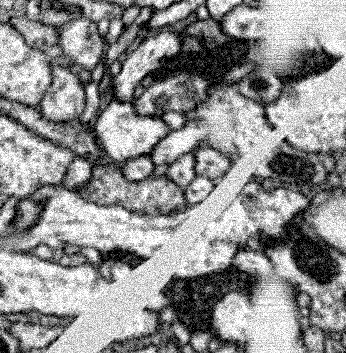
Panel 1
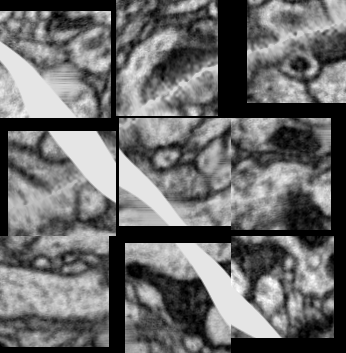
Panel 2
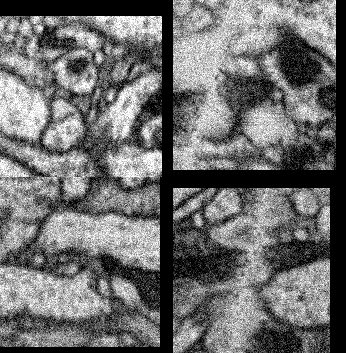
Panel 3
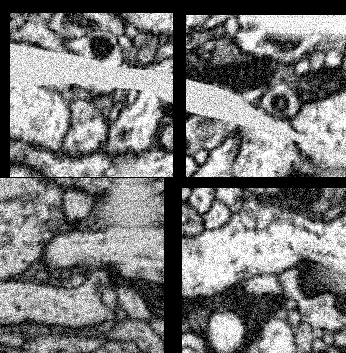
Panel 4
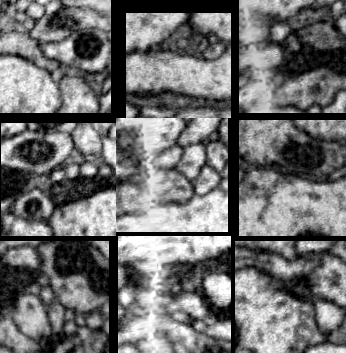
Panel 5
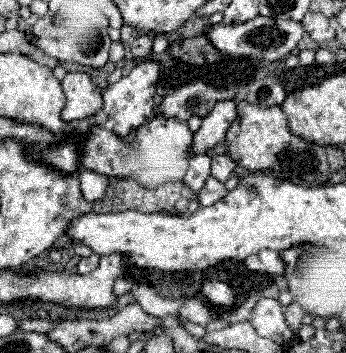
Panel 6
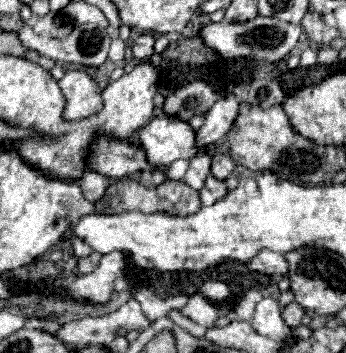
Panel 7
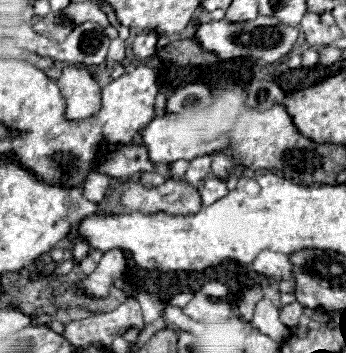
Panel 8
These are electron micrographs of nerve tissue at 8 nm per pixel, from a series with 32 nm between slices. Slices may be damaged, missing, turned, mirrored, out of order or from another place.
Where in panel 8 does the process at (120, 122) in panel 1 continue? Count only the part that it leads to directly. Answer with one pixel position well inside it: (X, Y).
(168, 138)

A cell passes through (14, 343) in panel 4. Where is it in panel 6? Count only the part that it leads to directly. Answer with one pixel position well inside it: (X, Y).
(27, 326)

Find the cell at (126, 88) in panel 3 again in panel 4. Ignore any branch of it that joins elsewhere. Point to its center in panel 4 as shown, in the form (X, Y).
(137, 128)

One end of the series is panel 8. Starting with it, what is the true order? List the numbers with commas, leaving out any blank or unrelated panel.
8, 7, 6, 5, 4, 3, 2, 1

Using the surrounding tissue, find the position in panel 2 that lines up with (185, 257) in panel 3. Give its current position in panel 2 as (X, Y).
(201, 48)

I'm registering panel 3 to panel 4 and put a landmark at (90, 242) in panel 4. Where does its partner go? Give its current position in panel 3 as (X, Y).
(87, 225)

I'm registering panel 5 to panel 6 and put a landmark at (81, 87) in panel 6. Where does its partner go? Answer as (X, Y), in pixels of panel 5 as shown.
(78, 91)

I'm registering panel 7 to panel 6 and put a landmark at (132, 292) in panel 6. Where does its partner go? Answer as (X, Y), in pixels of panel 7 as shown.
(132, 292)

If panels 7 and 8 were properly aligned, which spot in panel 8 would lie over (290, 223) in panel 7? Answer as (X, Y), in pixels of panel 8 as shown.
(290, 223)

